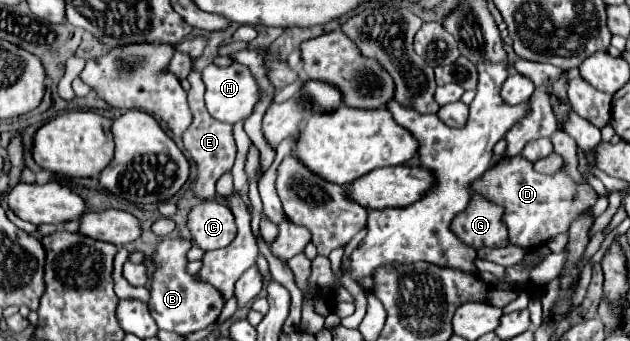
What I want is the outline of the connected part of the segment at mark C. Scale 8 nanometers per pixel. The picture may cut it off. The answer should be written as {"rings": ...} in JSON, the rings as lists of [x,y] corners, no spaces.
{"rings":[[[216,200],[200,202],[190,210],[188,230],[202,250],[226,248],[236,236],[232,212]]]}

